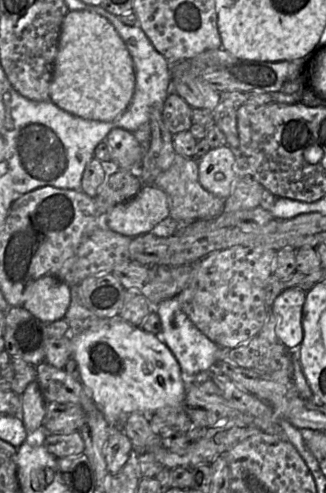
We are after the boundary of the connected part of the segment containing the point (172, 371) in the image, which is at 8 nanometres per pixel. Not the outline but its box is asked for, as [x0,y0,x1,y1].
[71,316,184,429]

